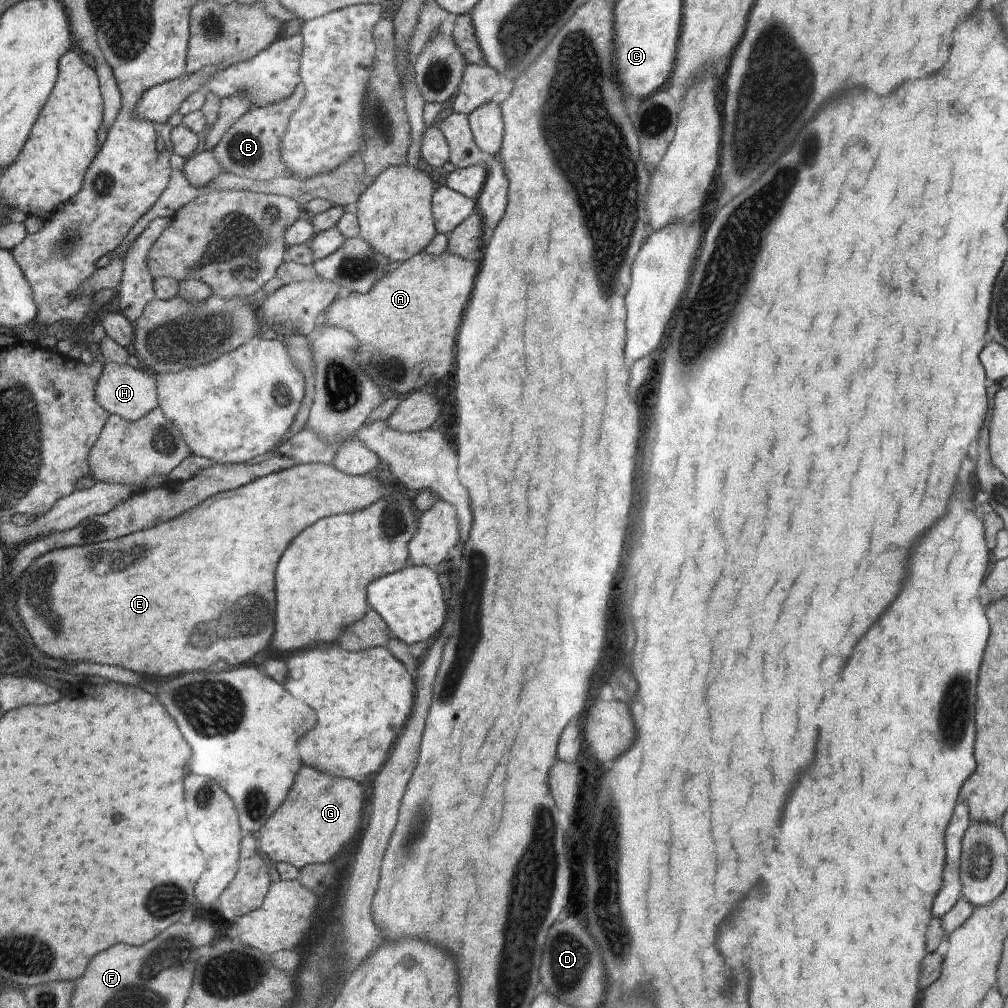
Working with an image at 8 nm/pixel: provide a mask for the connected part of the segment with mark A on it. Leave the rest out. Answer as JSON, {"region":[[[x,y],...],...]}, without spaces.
{"region":[[[448,250],[439,255],[418,253],[397,264],[394,270],[390,270],[373,283],[367,293],[358,293],[352,289],[352,293],[347,298],[332,303],[327,308],[324,322],[321,324],[342,327],[354,333],[363,348],[366,344],[366,362],[364,358],[357,359],[361,365],[366,364],[364,373],[374,376],[374,380],[378,380],[375,383],[382,385],[389,394],[393,391],[402,394],[420,391],[424,384],[432,380],[440,380],[454,368],[454,340],[458,334],[462,312],[473,294],[476,272],[478,272],[476,262],[470,262],[469,258],[456,256]]]}

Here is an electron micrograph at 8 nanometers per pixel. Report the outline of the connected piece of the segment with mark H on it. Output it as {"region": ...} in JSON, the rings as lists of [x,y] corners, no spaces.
{"region":[[[106,363],[97,380],[96,399],[110,415],[125,417],[127,421],[135,421],[148,414],[157,406],[157,383],[154,375],[147,370],[137,370],[128,364]]]}

